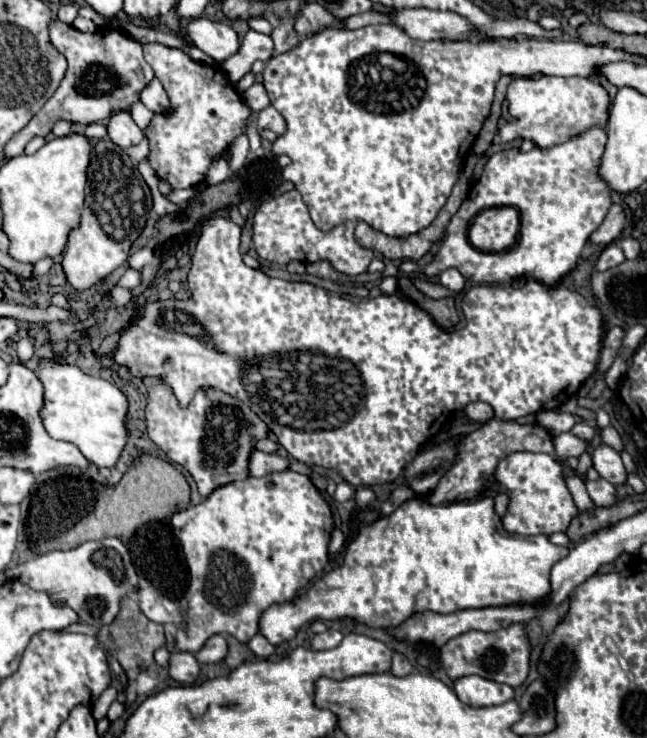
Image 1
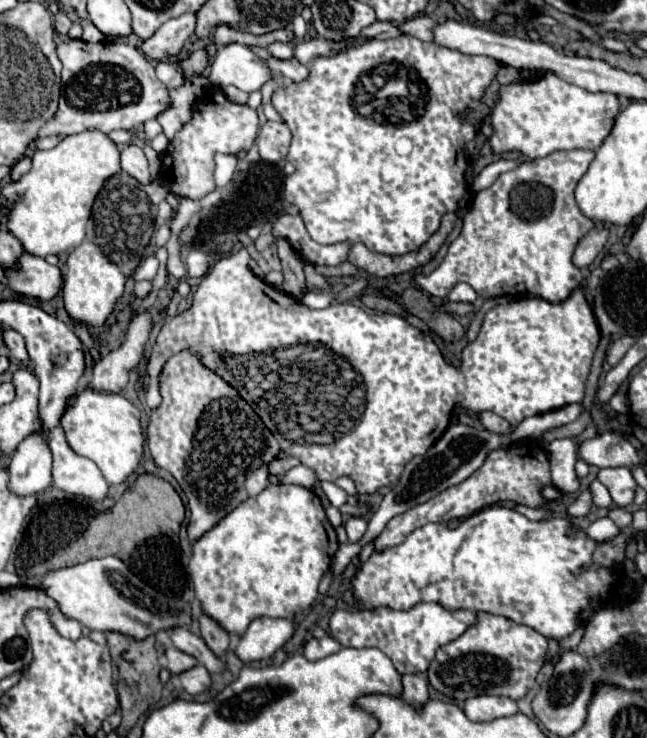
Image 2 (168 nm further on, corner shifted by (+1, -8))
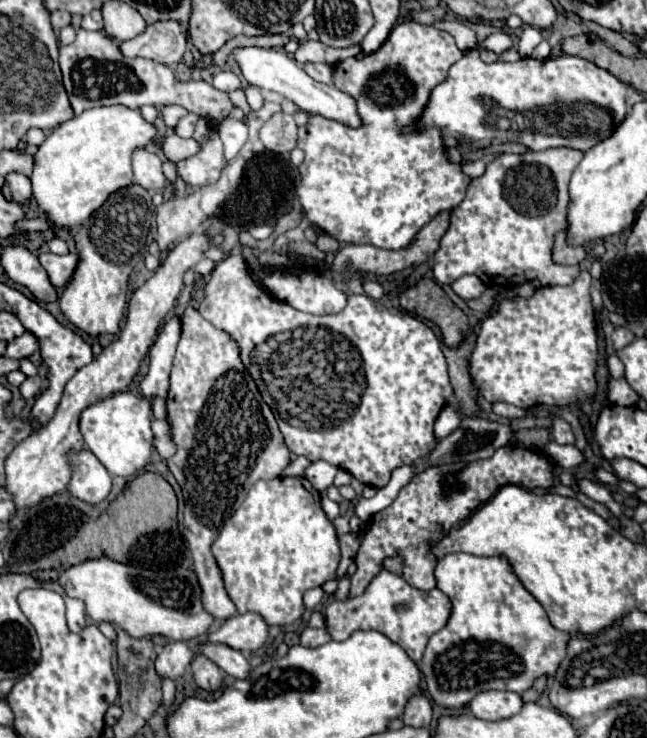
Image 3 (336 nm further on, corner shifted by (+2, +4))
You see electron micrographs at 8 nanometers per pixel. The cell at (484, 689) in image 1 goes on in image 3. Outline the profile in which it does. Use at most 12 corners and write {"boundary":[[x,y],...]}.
{"boundary":[[481,692],[473,716],[503,720],[517,714],[523,700],[515,692]]}

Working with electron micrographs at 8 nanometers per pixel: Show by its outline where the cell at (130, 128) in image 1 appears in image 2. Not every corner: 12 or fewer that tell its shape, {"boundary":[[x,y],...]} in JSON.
{"boundary":[[140,146],[120,150],[122,170],[142,184],[150,182],[148,162]]}

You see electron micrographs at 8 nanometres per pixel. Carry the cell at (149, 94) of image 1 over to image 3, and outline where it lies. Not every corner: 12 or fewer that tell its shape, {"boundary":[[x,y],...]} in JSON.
{"boundary":[[189,114],[179,120],[175,134],[191,138],[199,116]]}

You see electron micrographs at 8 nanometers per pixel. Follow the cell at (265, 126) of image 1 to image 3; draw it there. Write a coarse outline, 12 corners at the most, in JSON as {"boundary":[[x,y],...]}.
{"boundary":[[277,112],[261,128],[271,152],[297,146],[297,124],[291,114]]}

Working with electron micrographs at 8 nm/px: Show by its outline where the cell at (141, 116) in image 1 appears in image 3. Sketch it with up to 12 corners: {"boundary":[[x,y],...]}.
{"boundary":[[165,106],[161,116],[169,128],[174,128],[179,119],[189,110],[183,106]]}

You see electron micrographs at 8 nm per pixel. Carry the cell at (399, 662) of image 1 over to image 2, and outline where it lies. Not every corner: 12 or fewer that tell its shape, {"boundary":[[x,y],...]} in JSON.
{"boundary":[[402,674],[402,698],[422,706],[428,684],[418,674]]}

